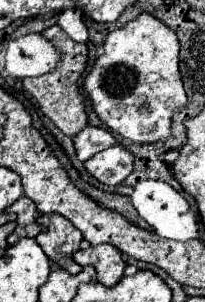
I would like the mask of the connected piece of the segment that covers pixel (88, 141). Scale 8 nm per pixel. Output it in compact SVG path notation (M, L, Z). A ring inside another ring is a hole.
M85 126L79 134L73 136L73 146L81 162L89 160L95 152L101 152L103 148L109 148L113 144L115 144L113 134L105 128L95 128L95 126Z

